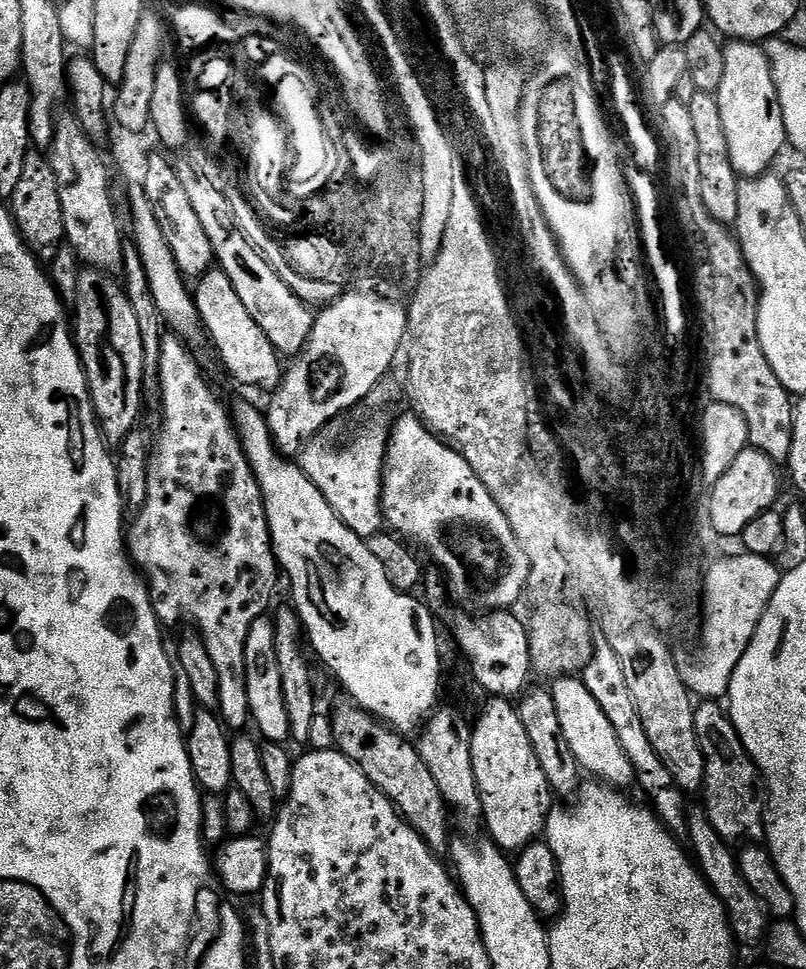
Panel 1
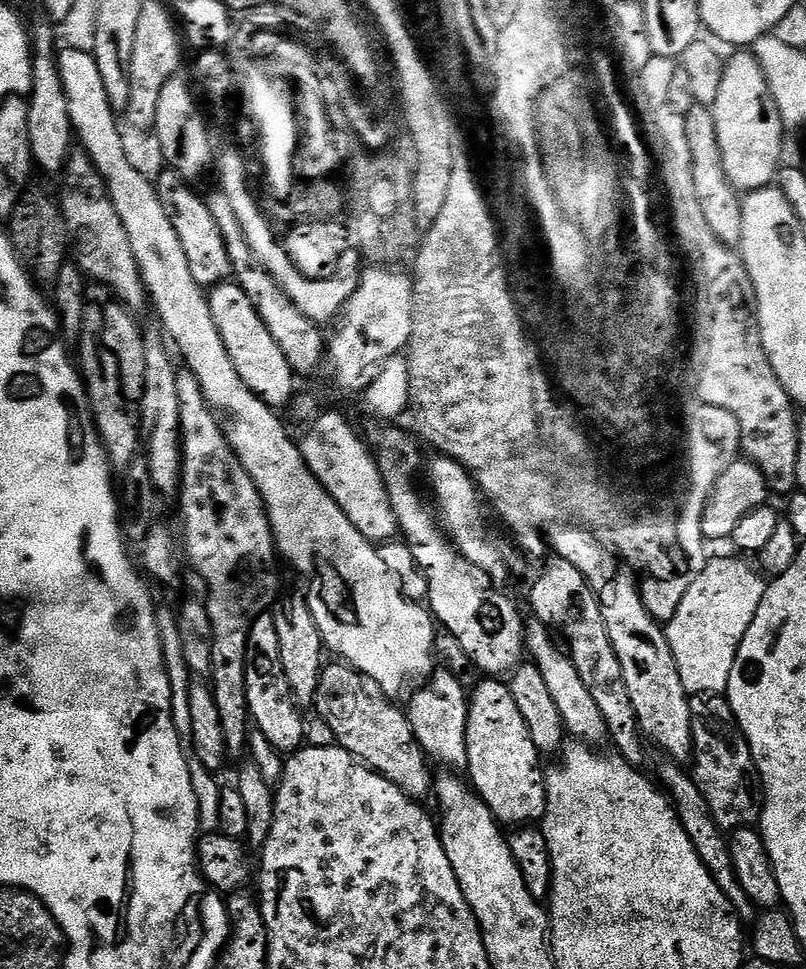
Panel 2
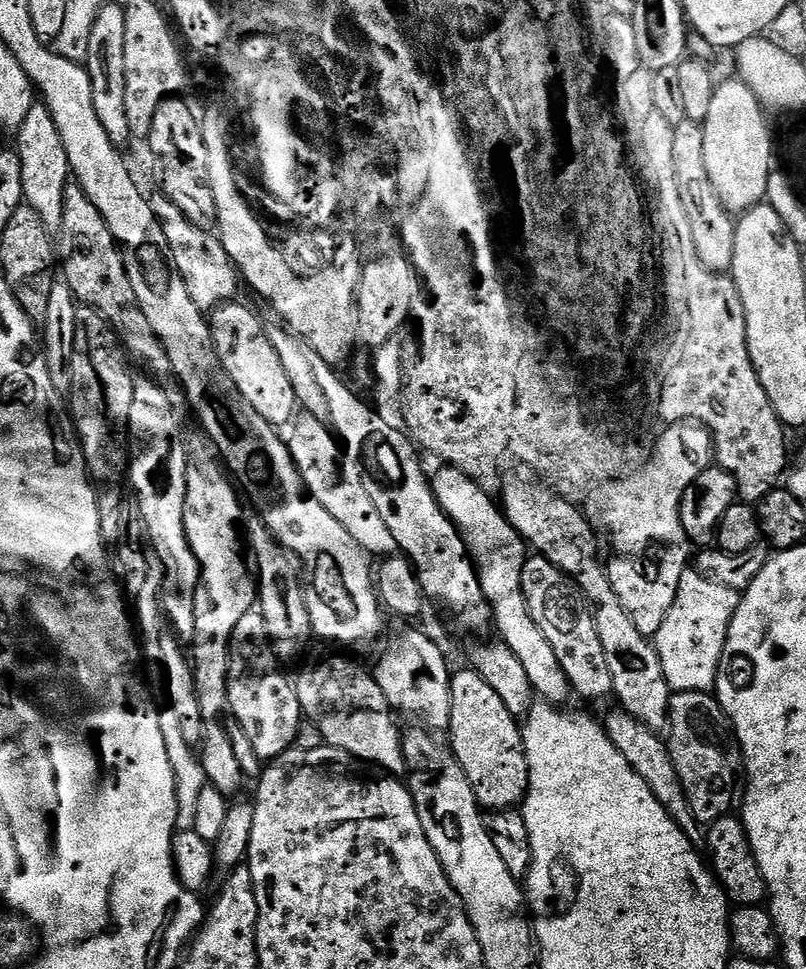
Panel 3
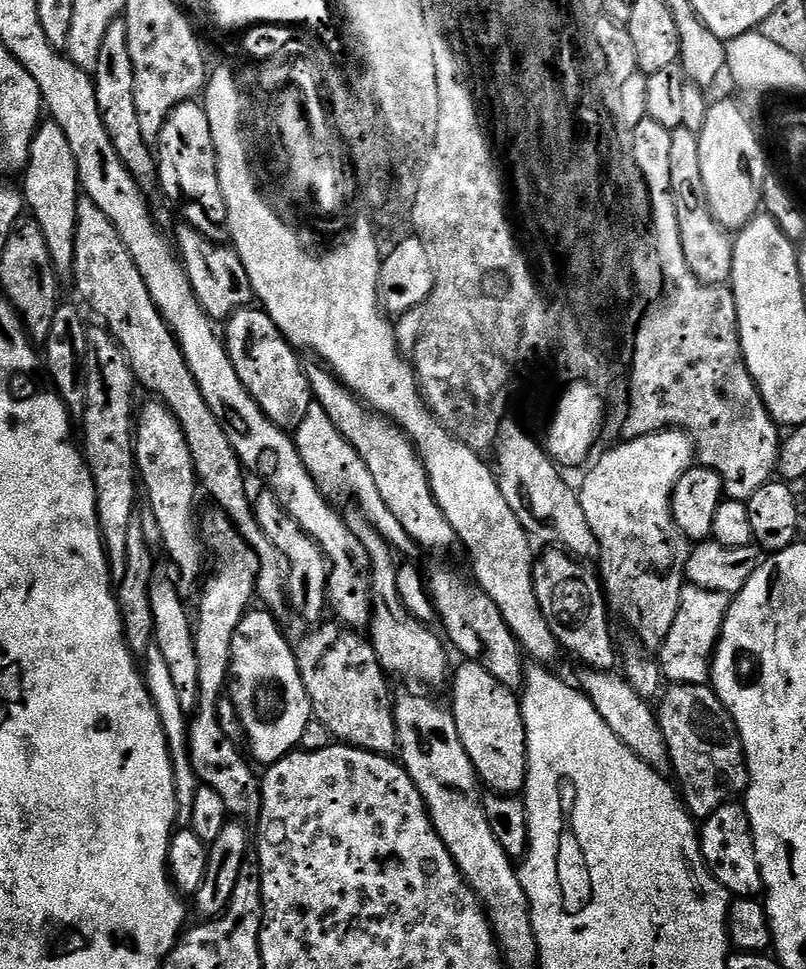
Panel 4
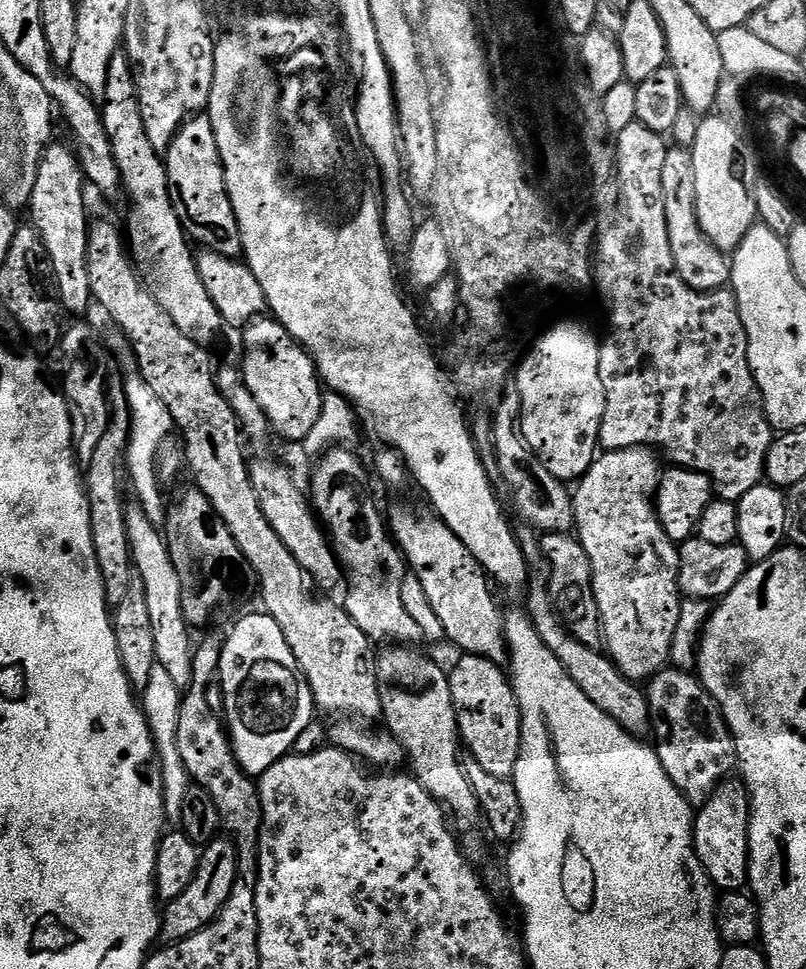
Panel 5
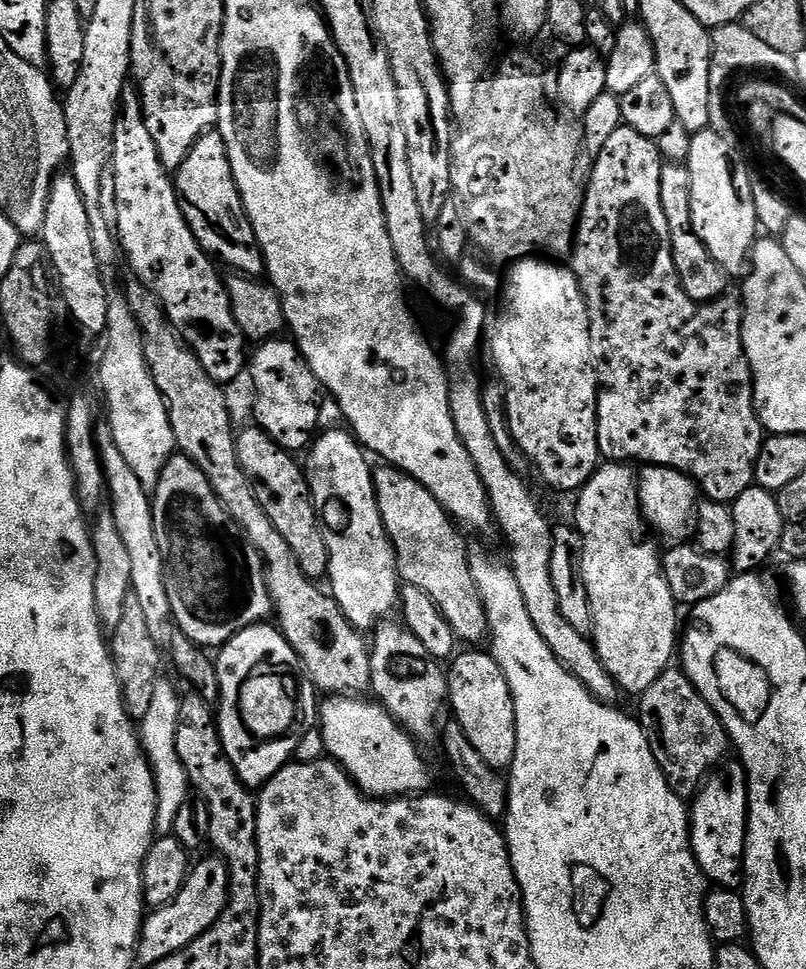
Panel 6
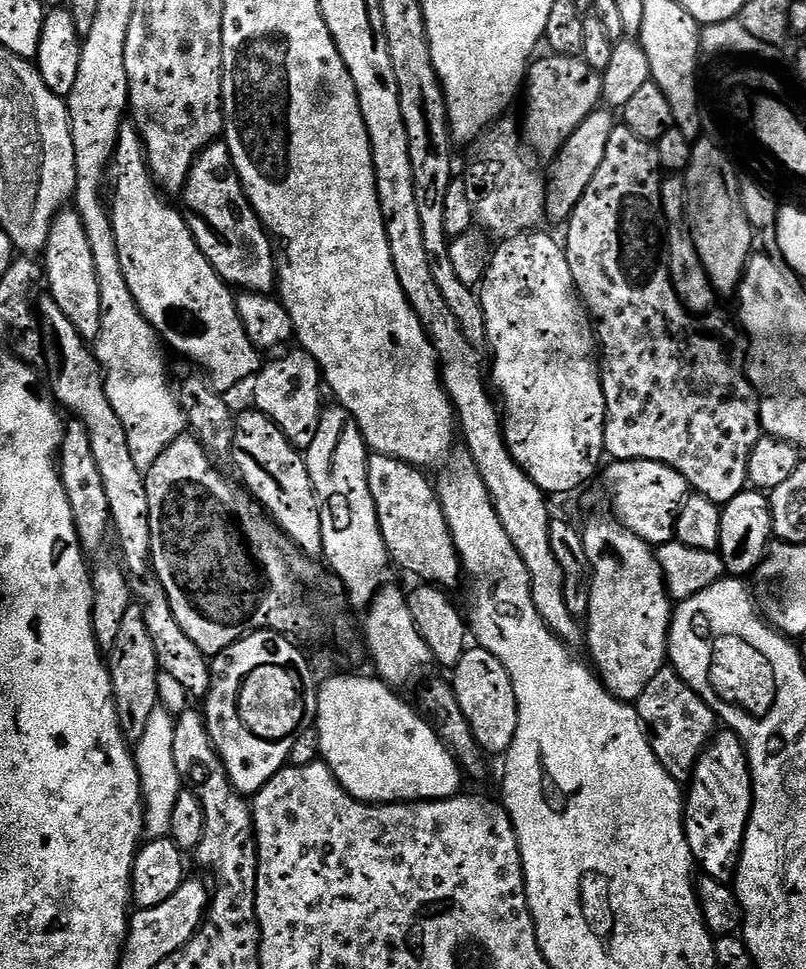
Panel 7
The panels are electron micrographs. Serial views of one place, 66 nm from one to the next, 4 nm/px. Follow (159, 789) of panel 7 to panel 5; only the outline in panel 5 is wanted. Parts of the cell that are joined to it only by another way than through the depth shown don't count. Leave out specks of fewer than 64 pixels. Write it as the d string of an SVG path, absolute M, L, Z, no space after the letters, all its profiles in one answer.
M156 664L150 673L150 682L142 690L142 711L152 731L152 741L156 744L160 773L164 779L164 815L172 822L179 821L182 802L186 802L190 787L188 771L184 769L182 754L178 751L178 714L181 699L182 689L174 684L169 671L162 670L162 666Z

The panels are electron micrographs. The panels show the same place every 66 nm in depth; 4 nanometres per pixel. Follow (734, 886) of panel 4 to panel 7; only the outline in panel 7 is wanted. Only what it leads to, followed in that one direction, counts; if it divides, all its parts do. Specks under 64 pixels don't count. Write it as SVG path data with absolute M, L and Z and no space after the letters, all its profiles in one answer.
M717 735L716 748L720 756L712 764L701 763L694 776L704 780L704 788L696 788L686 796L684 833L692 851L692 859L704 867L704 872L716 882L728 882L736 875L738 853L744 843L744 830L752 810L752 773L743 744L735 735Z

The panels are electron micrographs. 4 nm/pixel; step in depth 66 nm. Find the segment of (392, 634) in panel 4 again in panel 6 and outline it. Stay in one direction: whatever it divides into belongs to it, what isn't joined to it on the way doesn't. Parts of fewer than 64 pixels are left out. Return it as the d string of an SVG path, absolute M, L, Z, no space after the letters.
M347 427L326 428L313 439L306 452L308 489L312 492L312 504L316 507L316 523L320 525L320 533L328 551L326 580L327 583L332 583L330 594L336 599L342 614L346 614L348 621L355 628L372 630L381 622L387 621L389 619L387 616L391 612L397 611L402 587L400 563L396 560L396 551L386 534L378 510L374 468L373 465L368 465L369 453Z

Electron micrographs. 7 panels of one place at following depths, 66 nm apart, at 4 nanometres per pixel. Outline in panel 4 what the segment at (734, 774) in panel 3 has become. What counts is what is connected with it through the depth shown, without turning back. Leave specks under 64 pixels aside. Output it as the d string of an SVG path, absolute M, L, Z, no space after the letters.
M673 683L665 687L658 700L658 719L666 738L671 771L676 771L679 795L697 821L707 820L714 810L747 789L748 761L744 758L744 747L736 723L716 697L715 688L707 683Z

